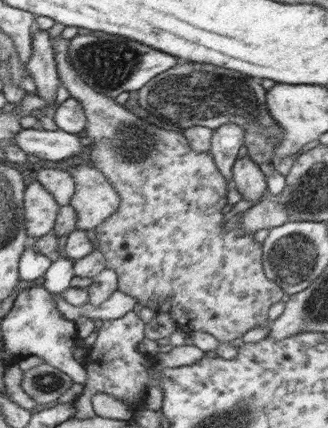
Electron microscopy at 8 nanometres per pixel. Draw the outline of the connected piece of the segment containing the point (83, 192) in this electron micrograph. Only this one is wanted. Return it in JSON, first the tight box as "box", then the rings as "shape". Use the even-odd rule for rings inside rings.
{"box":[67,166,120,234],"shape":[[[72,166],[67,172],[75,183],[70,205],[78,214],[78,229],[92,234],[120,206],[120,196],[111,183],[93,166]]]}

